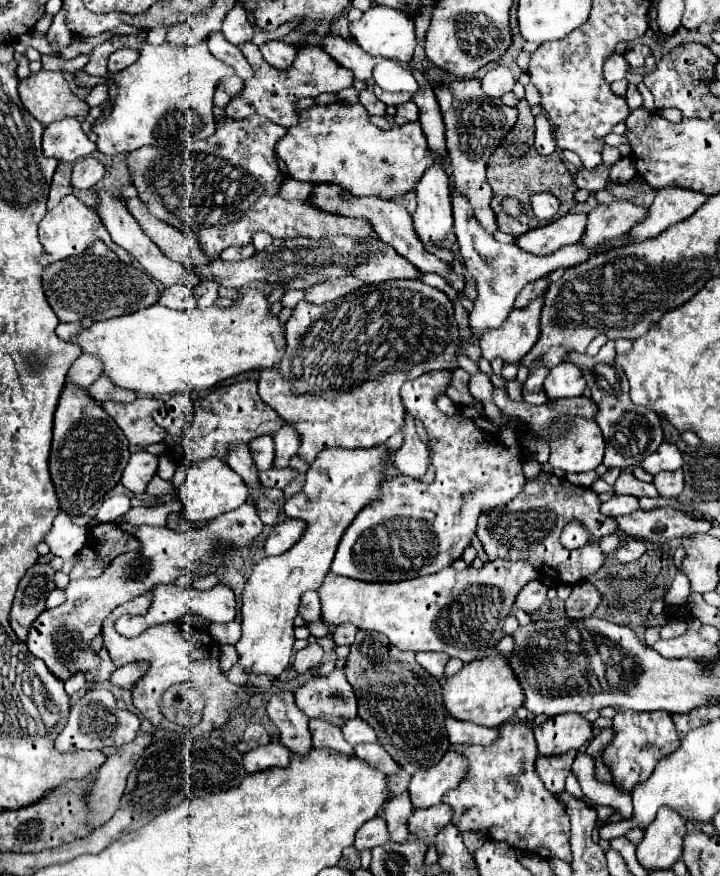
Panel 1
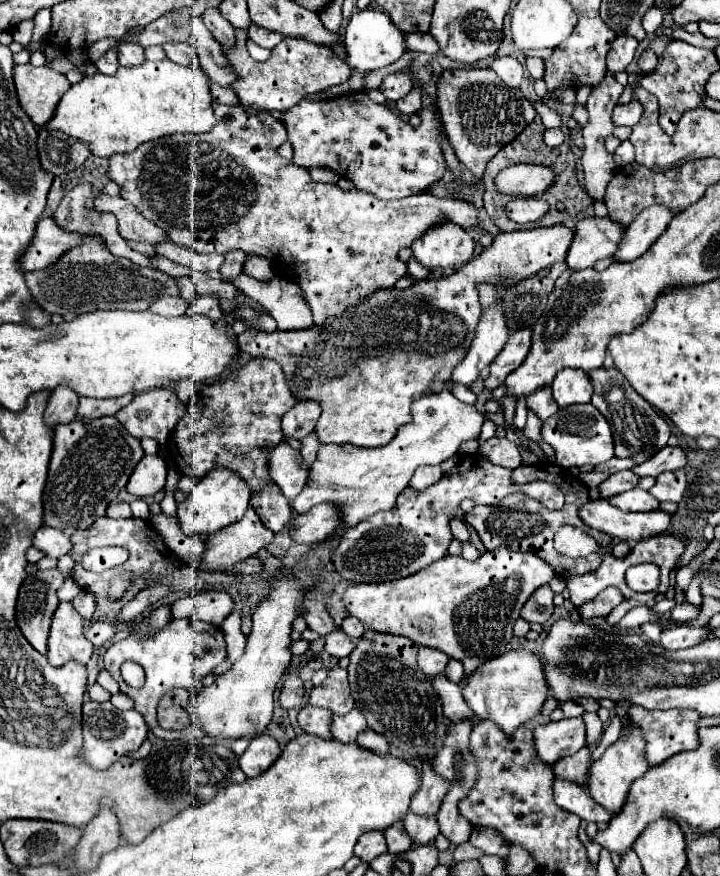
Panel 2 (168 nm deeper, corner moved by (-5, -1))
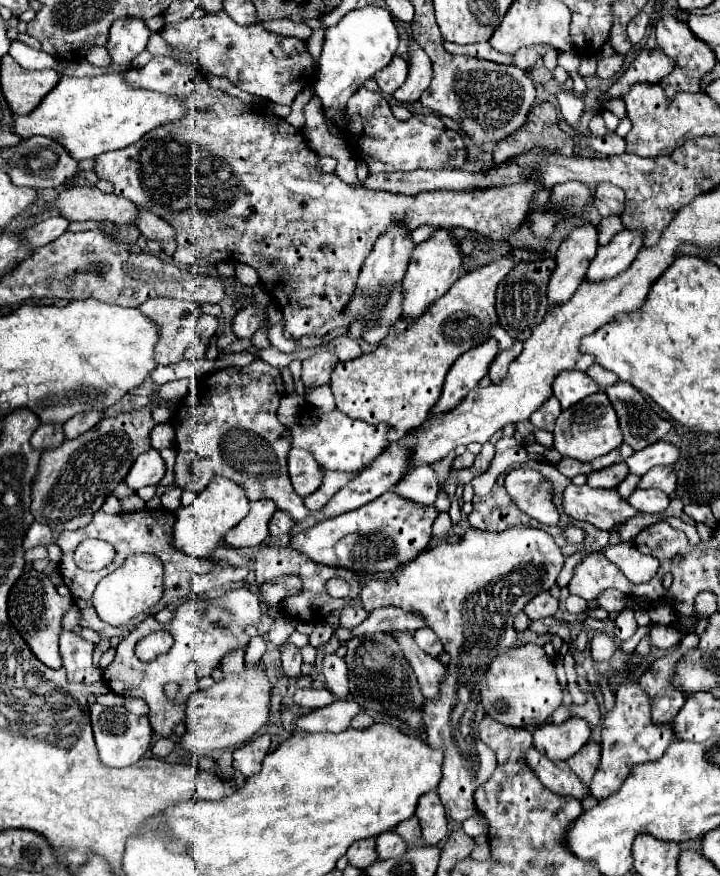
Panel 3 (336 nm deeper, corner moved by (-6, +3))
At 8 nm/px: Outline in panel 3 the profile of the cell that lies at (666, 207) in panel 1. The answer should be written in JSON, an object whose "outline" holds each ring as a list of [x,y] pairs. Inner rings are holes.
{"outline":[[[623,229],[611,239],[609,245],[597,247],[597,253],[589,263],[583,279],[589,283],[599,283],[617,277],[633,263],[641,247],[643,247],[643,233],[639,233],[637,229]]]}

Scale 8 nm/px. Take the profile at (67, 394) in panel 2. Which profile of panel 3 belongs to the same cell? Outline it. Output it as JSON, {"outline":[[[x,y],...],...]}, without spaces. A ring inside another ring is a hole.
{"outline":[[[39,425],[31,437],[31,445],[37,451],[47,451],[55,449],[63,439],[63,425]]]}

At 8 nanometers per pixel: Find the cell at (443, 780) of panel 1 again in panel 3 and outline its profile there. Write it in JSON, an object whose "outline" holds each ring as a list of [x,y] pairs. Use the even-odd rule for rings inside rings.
{"outline":[[[431,791],[419,799],[415,815],[419,819],[425,845],[439,845],[447,837],[447,815],[437,791]]]}

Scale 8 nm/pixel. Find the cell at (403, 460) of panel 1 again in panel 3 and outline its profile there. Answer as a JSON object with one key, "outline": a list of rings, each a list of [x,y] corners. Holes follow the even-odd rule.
{"outline":[[[429,465],[415,467],[399,481],[399,485],[395,485],[395,493],[407,501],[429,507],[437,499],[439,477]]]}

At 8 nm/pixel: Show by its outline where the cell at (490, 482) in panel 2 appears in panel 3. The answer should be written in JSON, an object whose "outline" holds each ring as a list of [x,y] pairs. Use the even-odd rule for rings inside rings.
{"outline":[[[387,491],[355,511],[325,519],[301,533],[295,533],[289,539],[289,547],[307,555],[315,563],[329,567],[359,569],[367,575],[387,573],[413,561],[413,557],[427,547],[437,513],[439,511],[435,507],[417,507],[411,505],[411,501],[403,501],[403,497],[395,497],[393,491]]]}

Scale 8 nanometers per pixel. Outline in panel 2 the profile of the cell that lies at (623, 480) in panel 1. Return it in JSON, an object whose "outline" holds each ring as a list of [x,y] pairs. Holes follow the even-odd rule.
{"outline":[[[622,471],[622,473],[614,473],[610,479],[606,479],[604,483],[600,483],[598,489],[600,489],[602,497],[608,499],[608,497],[620,495],[620,493],[624,493],[628,489],[634,489],[638,485],[638,481],[640,481],[640,477],[636,473]]]}

